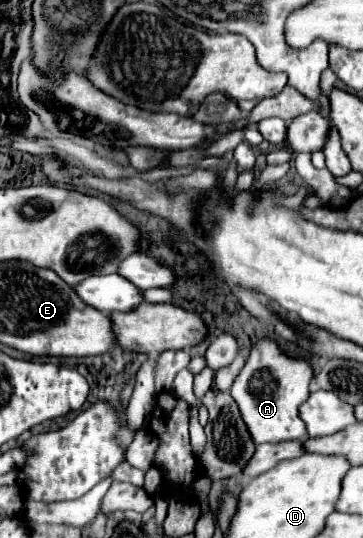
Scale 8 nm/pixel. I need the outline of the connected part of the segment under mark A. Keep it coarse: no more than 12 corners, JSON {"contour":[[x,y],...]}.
{"contour":[[274,339],[230,389],[256,443],[306,439],[312,365]]}

